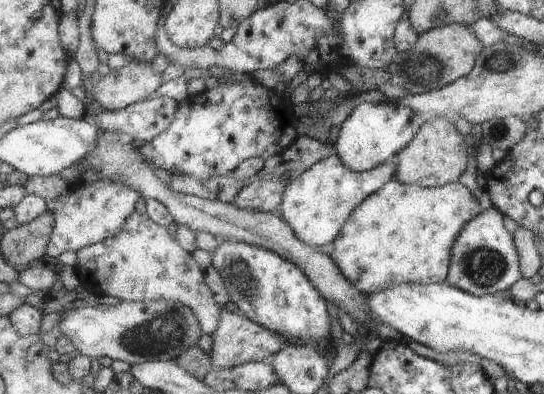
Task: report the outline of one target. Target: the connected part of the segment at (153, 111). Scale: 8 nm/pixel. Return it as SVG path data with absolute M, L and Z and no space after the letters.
M158 96L144 99L123 108L109 111L103 109L93 115L95 124L104 132L122 131L144 144L160 136L174 122L179 102L174 98Z

